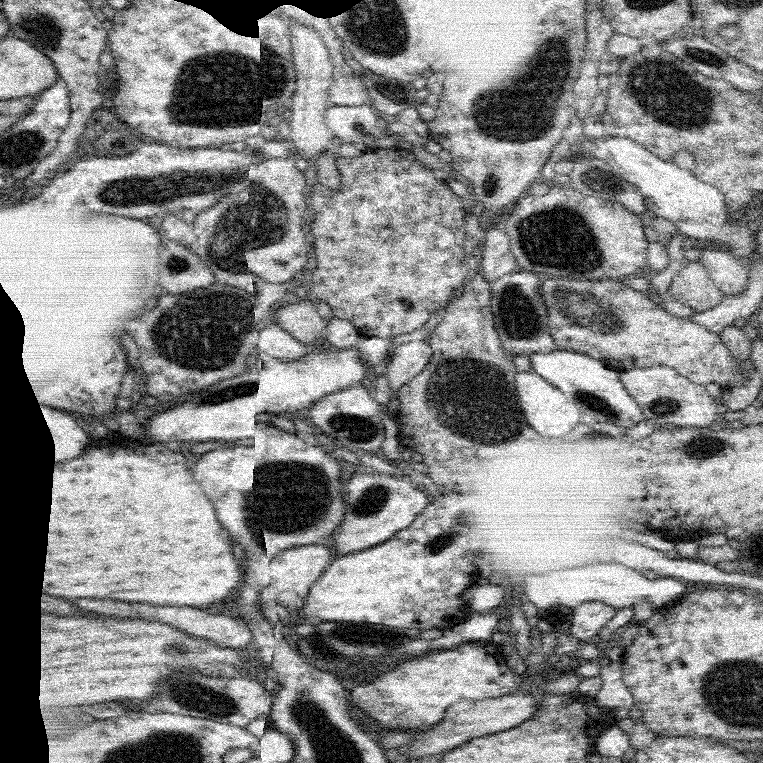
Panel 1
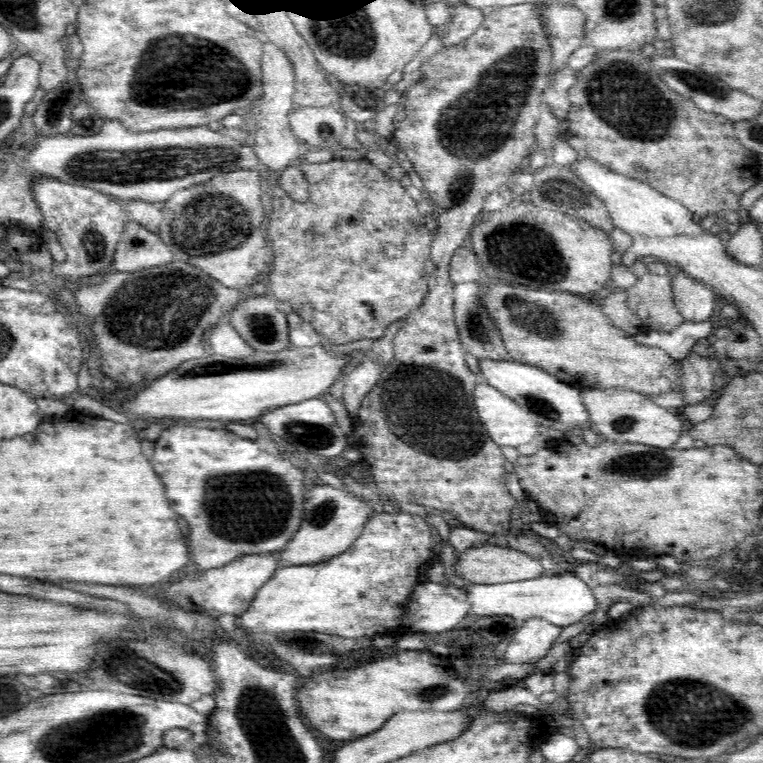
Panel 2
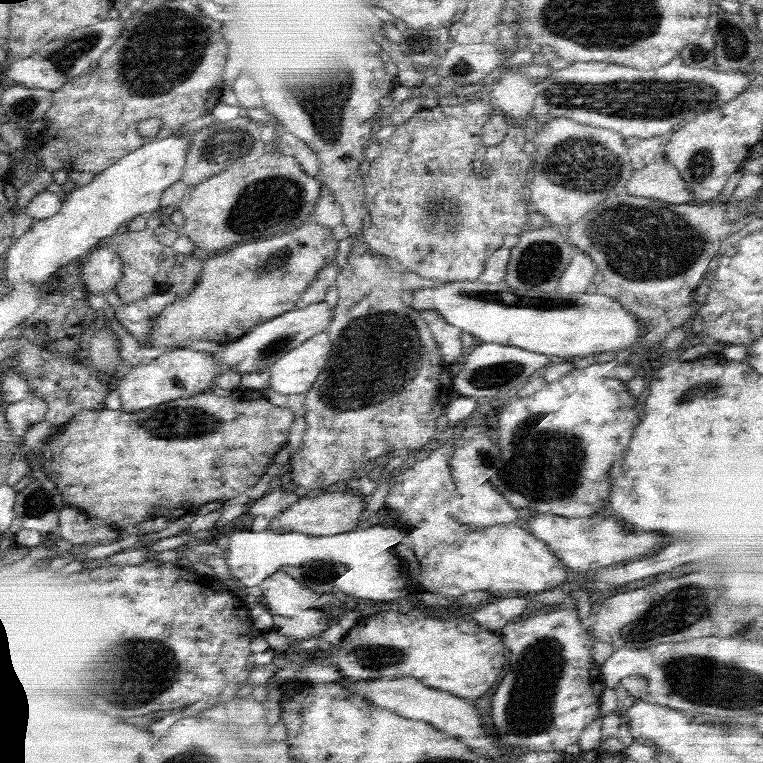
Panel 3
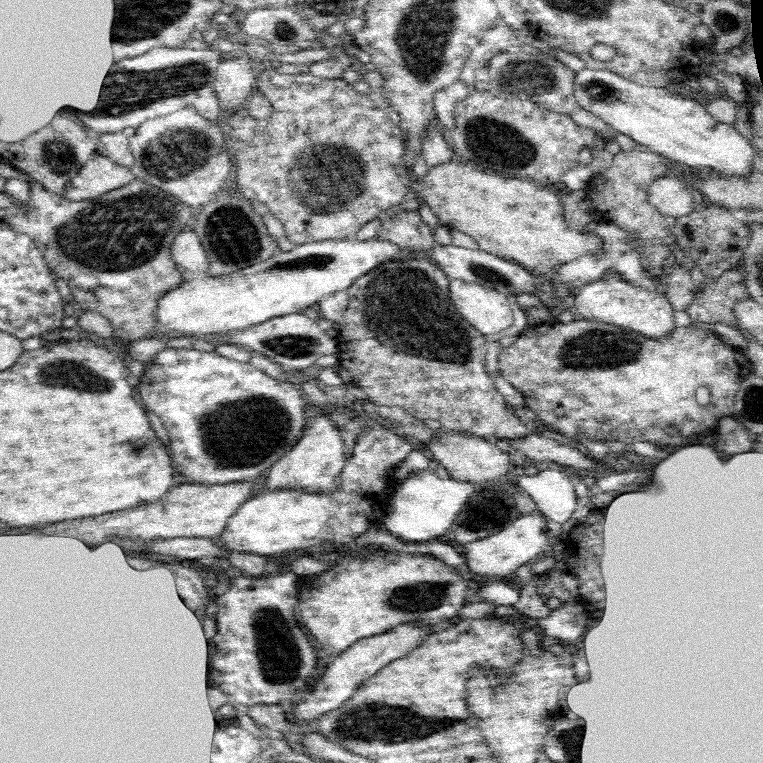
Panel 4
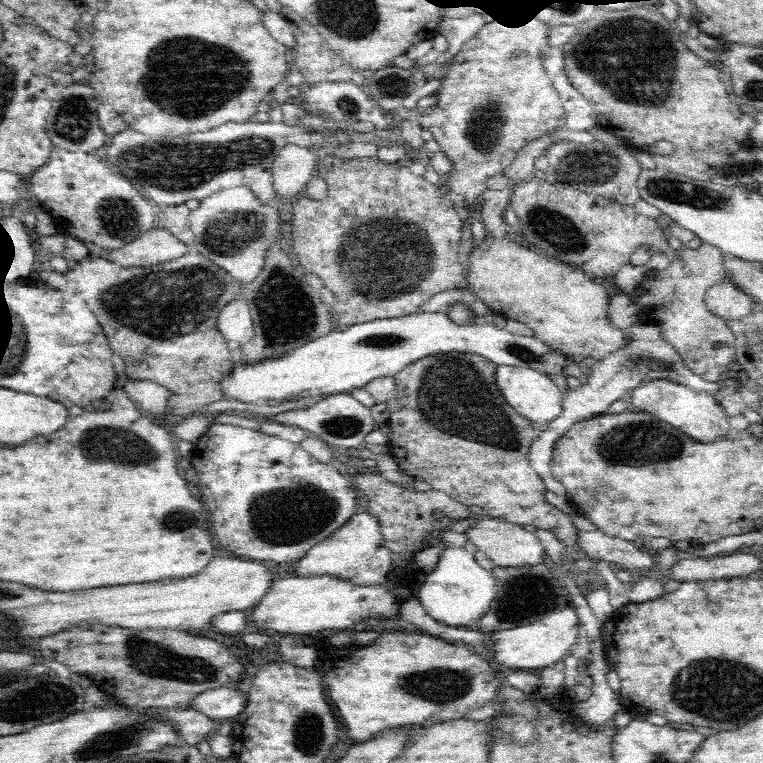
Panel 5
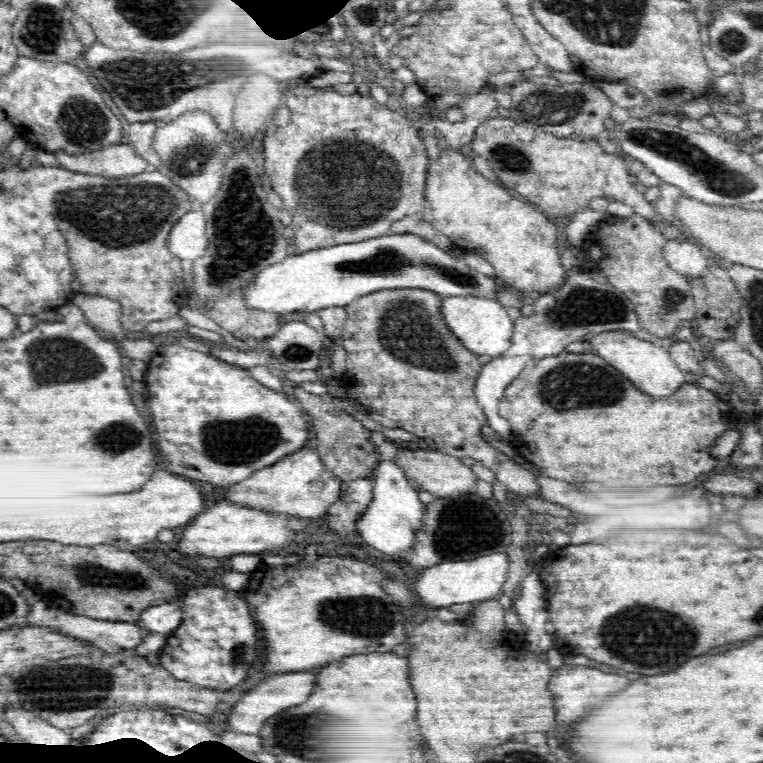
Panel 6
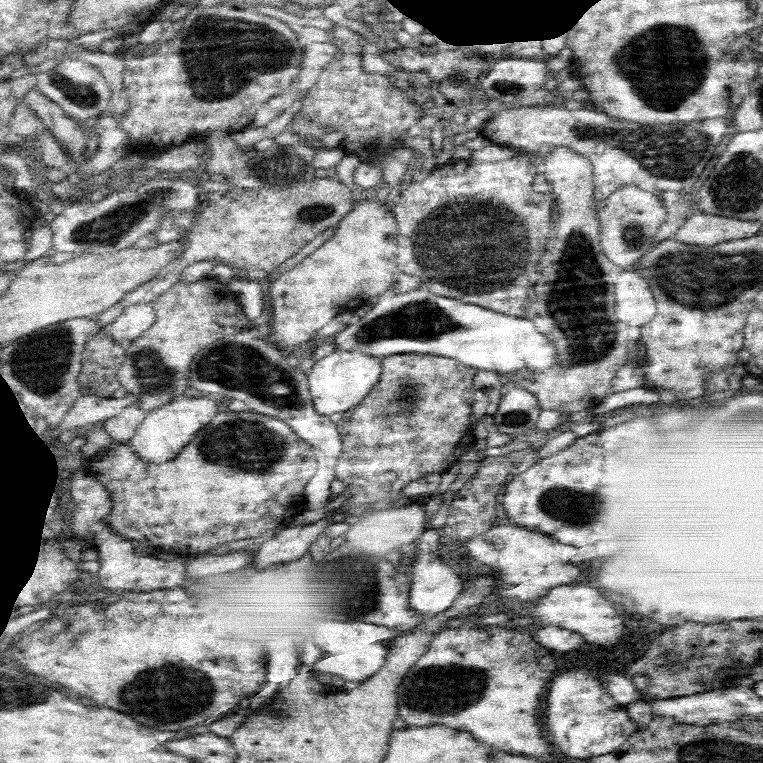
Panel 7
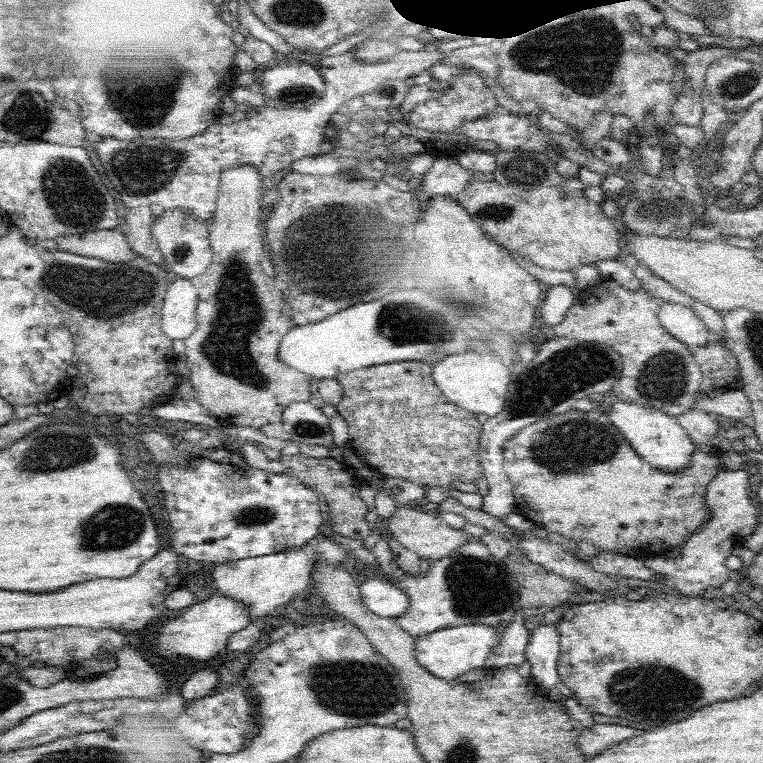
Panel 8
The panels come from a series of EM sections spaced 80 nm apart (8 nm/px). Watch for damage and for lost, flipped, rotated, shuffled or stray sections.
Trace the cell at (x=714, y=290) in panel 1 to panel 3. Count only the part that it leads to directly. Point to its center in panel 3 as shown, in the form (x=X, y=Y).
(x=145, y=262)

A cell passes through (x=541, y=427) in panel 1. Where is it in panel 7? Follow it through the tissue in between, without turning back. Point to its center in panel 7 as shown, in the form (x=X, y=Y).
(x=339, y=381)

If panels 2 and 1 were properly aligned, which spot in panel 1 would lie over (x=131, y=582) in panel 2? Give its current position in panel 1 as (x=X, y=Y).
(x=179, y=603)

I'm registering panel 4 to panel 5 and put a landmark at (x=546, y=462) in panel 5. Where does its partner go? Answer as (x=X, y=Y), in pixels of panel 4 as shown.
(x=498, y=372)

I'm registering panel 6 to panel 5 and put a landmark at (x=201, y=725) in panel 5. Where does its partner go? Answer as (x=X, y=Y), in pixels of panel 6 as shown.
(x=135, y=641)

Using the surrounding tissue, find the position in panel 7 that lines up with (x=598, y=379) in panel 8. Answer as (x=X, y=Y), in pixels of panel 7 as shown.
(x=221, y=378)

